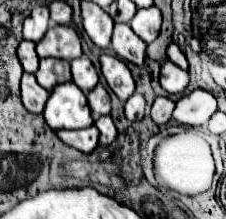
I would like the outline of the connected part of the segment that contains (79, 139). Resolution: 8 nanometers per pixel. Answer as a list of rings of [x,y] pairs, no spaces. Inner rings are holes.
[[[96,126],[82,128],[82,130],[58,130],[56,134],[64,144],[78,148],[84,154],[90,154],[98,146],[98,128]]]

